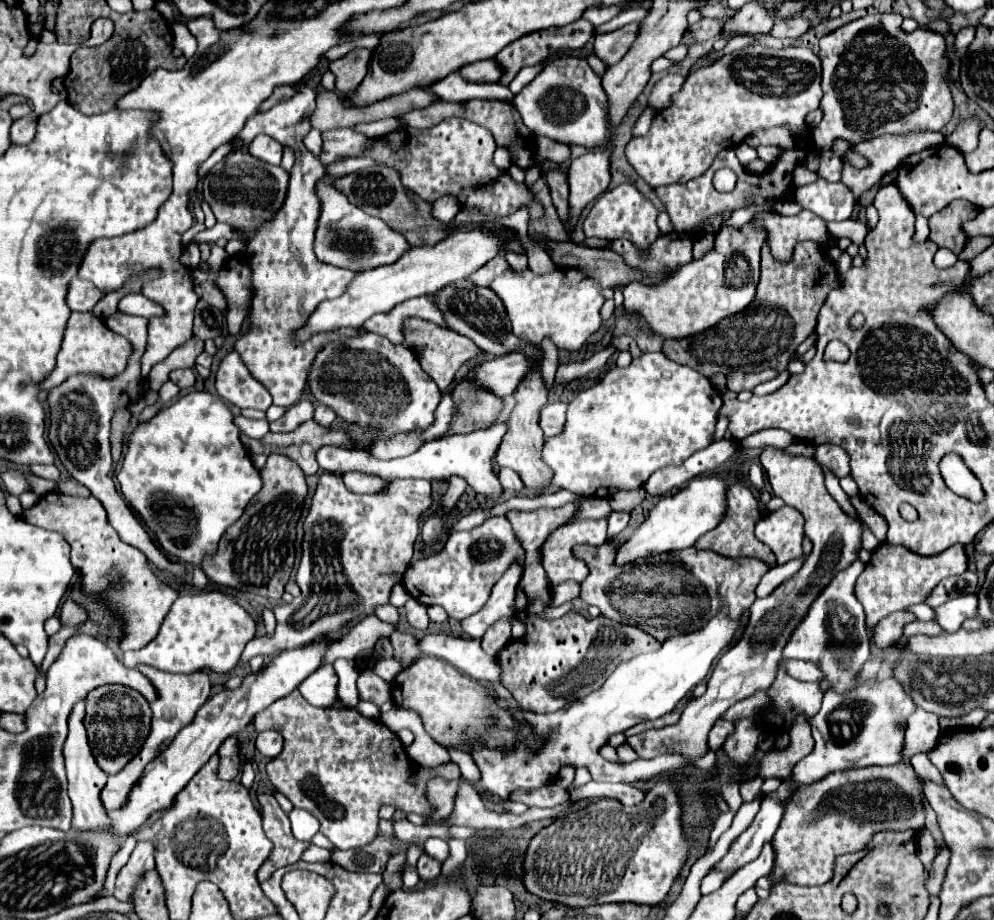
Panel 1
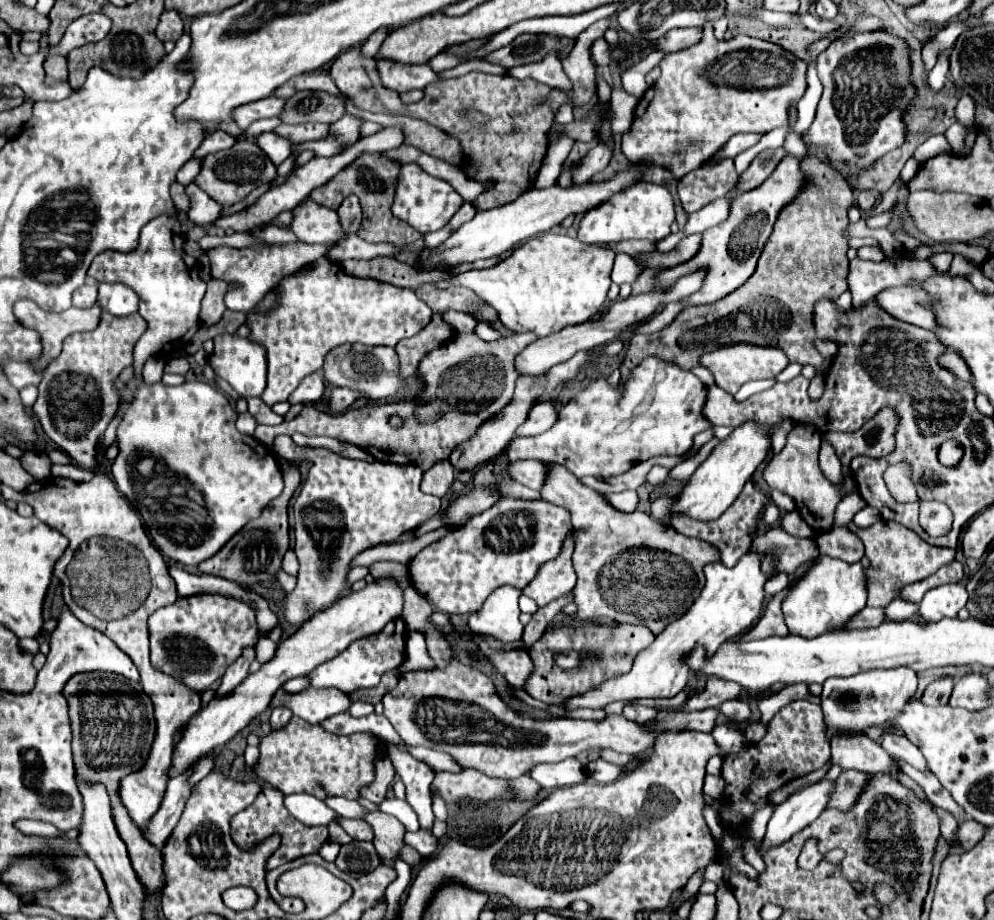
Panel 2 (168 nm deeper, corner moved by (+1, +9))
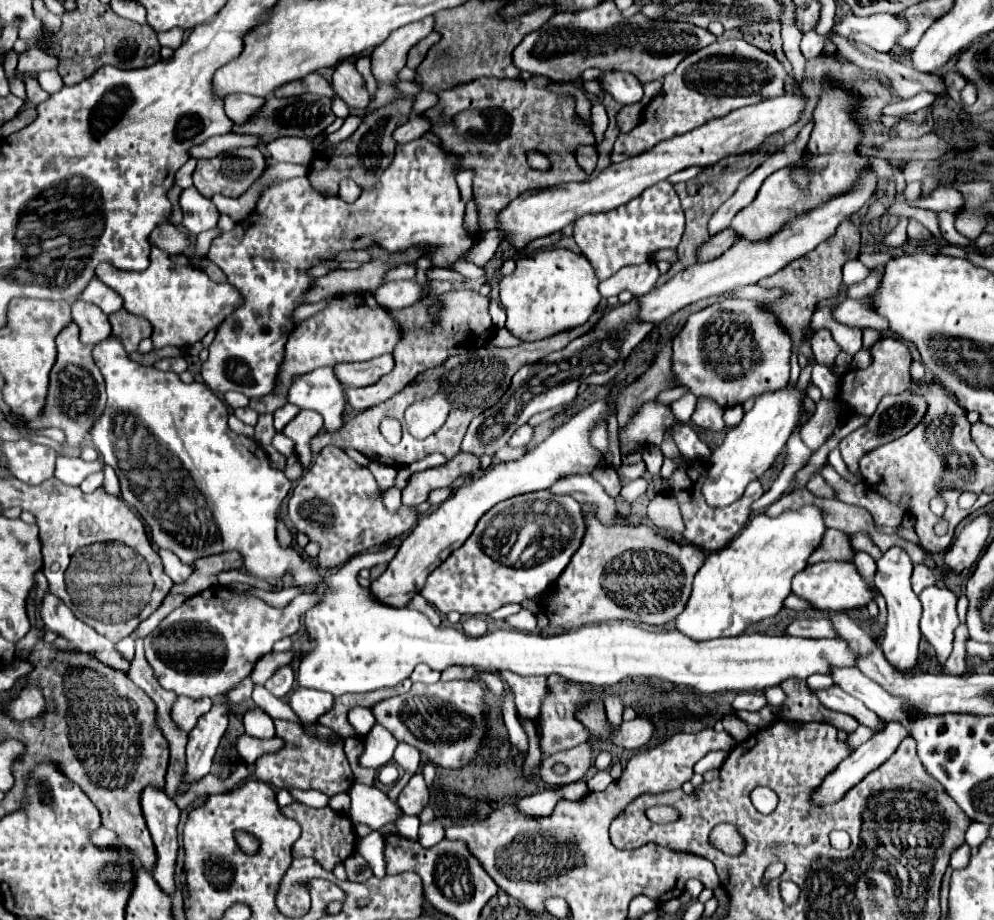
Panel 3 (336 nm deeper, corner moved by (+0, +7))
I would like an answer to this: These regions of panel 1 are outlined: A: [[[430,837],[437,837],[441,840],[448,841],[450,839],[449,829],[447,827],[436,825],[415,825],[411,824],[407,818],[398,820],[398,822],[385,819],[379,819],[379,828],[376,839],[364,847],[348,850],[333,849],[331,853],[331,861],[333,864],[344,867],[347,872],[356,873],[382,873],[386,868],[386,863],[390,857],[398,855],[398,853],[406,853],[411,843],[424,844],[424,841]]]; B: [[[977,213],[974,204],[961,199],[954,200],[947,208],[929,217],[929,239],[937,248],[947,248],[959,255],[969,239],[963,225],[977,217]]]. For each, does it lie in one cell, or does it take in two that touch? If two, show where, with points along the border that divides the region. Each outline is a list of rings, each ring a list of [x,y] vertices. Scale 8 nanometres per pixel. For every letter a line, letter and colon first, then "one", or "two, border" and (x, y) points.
A: two, border (393, 821), (394, 835), (410, 843)
B: one

